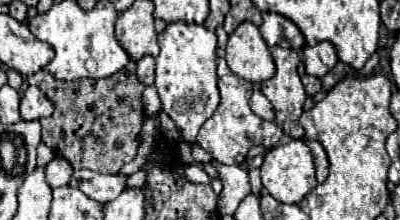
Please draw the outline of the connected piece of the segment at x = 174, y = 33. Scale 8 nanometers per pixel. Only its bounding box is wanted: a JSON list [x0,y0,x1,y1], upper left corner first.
[155,22,219,144]

